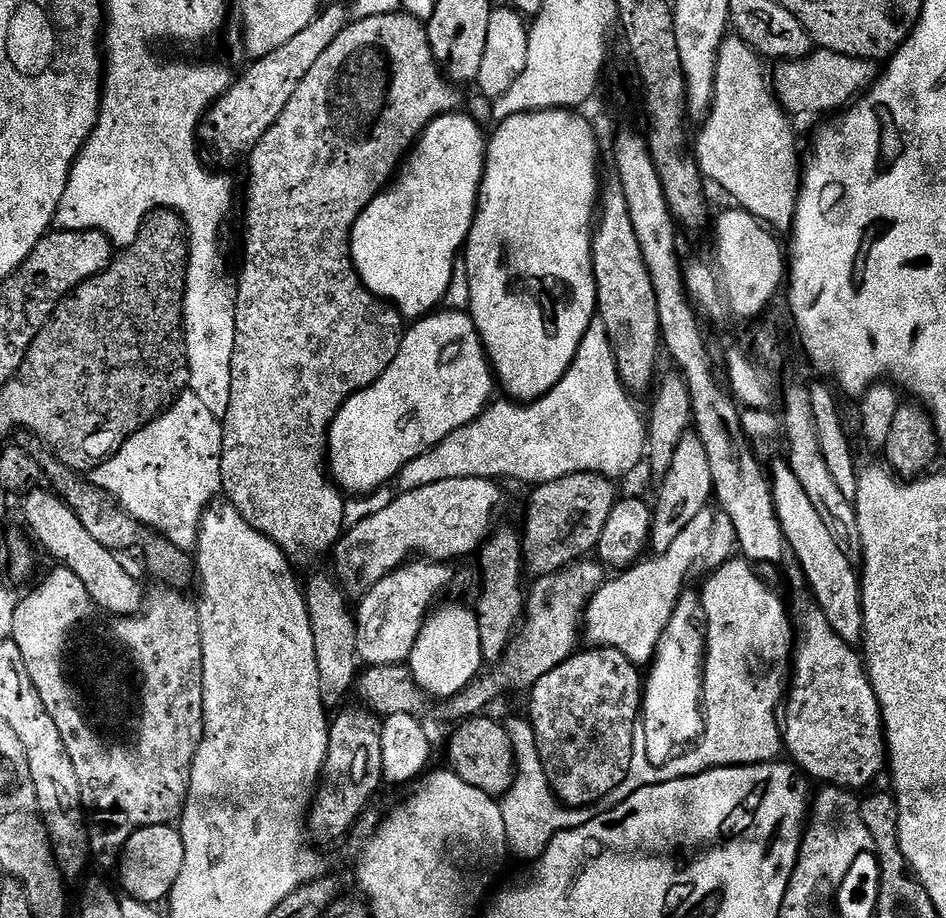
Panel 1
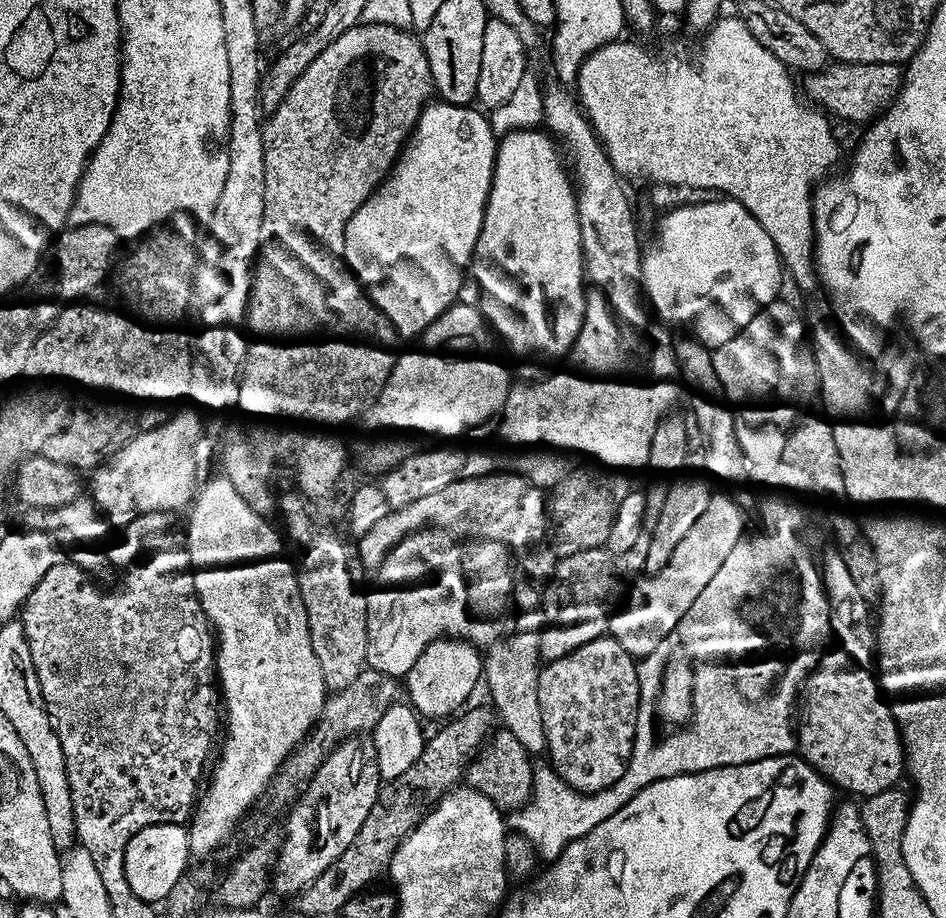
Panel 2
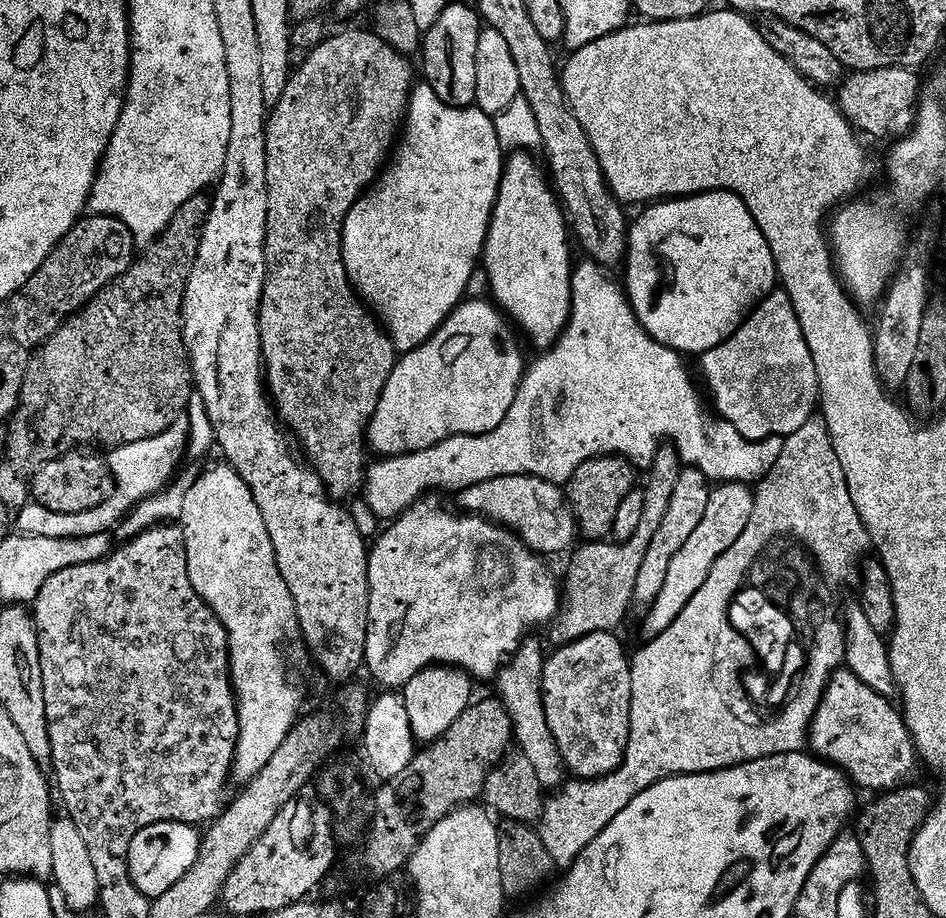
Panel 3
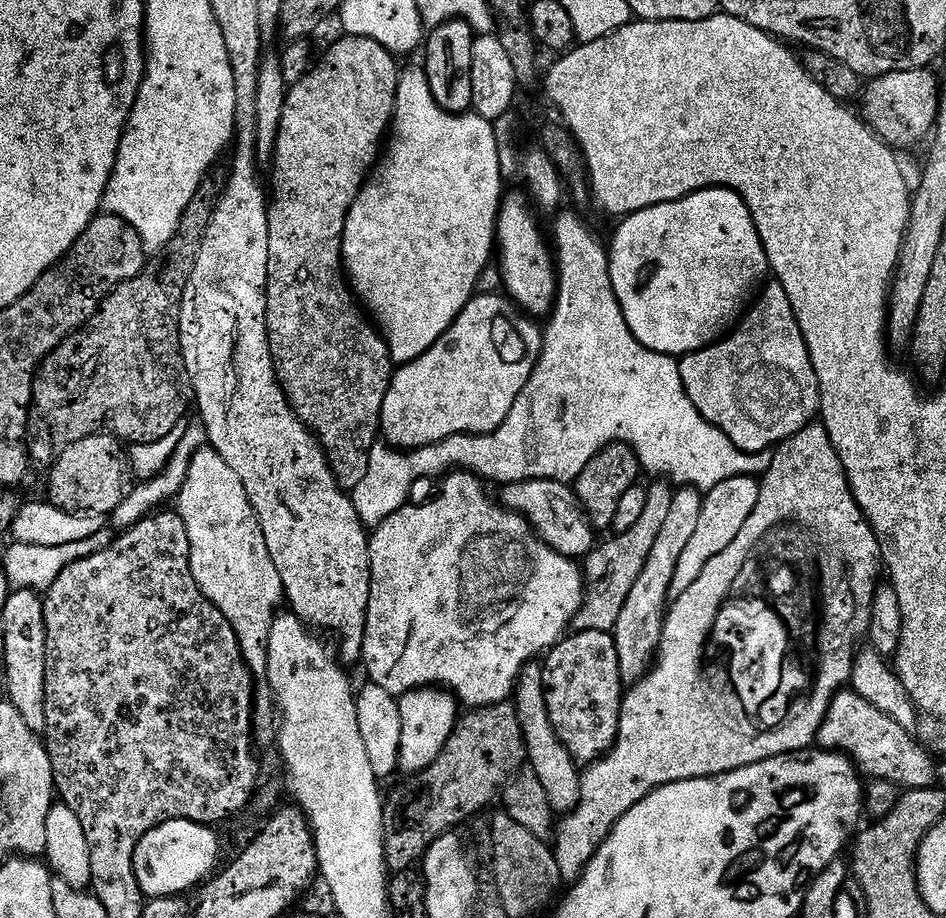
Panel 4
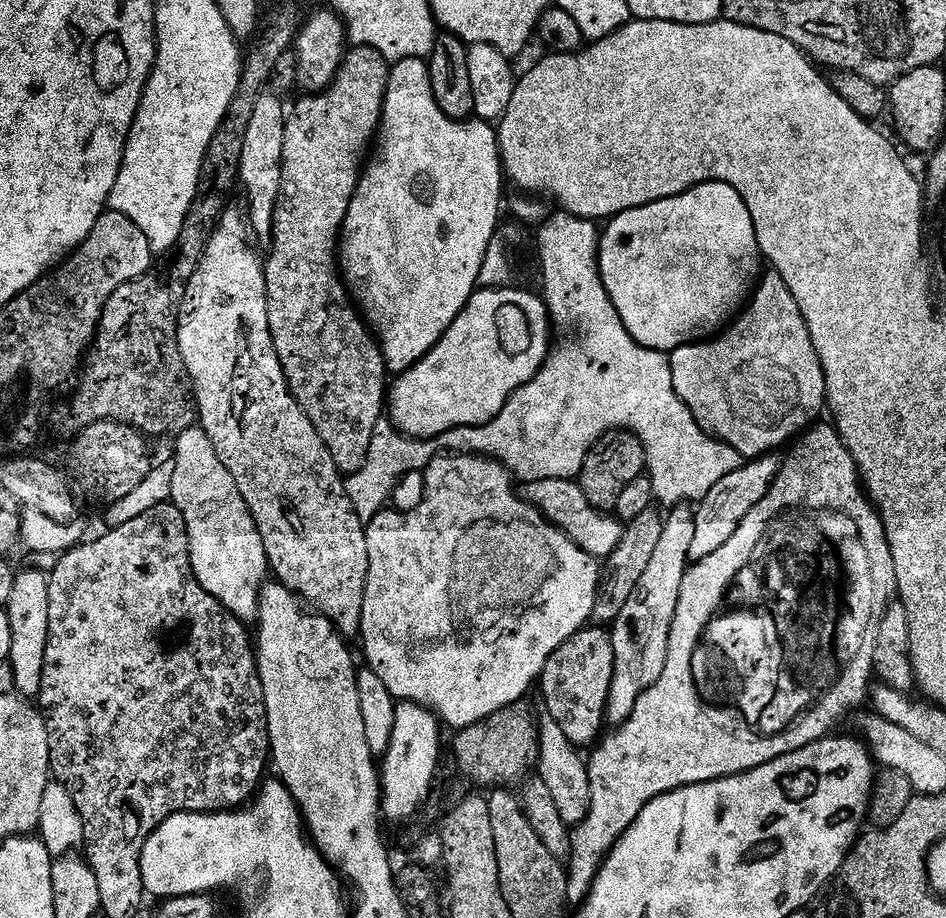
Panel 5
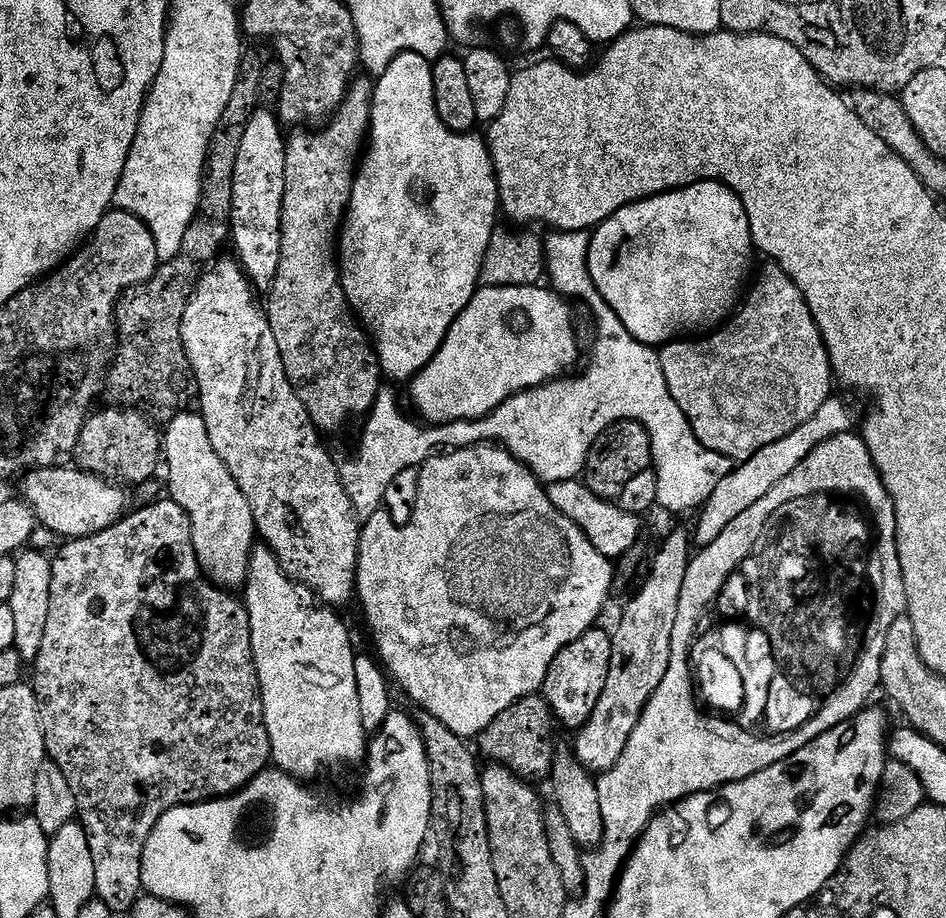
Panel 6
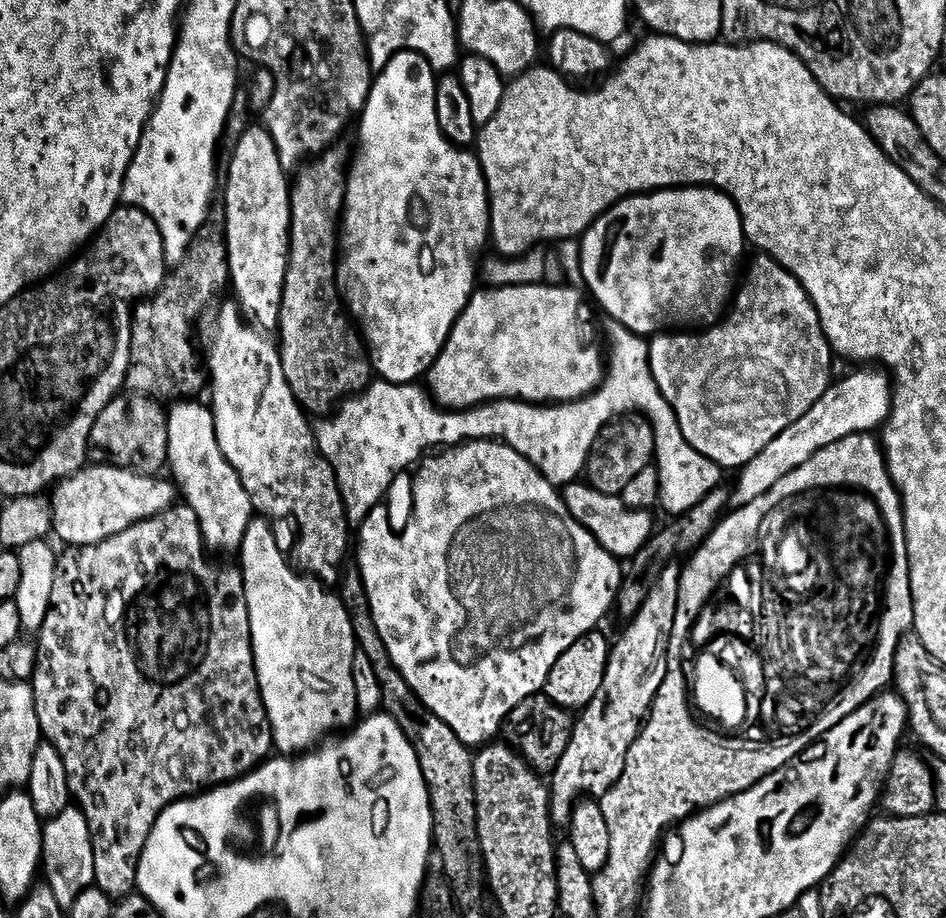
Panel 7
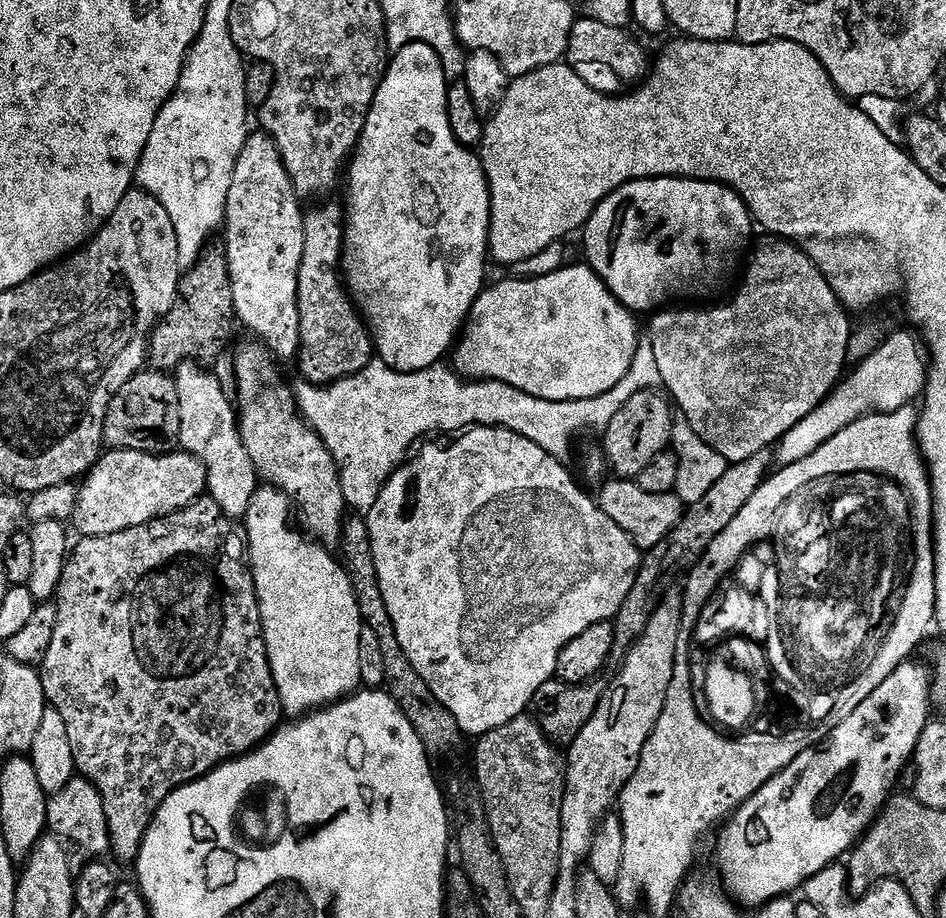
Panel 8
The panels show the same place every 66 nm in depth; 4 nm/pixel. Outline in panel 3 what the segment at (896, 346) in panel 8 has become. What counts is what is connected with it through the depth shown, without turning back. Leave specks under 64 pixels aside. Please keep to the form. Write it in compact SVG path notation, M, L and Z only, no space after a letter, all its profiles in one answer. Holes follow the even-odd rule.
M724 482L712 488L710 494L710 506L706 506L706 514L702 517L702 523L698 525L698 530L694 530L694 535L688 539L686 546L678 550L674 562L670 562L670 570L666 573L666 586L662 586L662 592L656 596L656 600L650 605L648 617L644 620L644 628L648 631L649 637L662 636L668 631L668 627L686 610L686 602L702 590L702 582L710 578L710 570L734 542L742 535L742 530L746 530L746 522L750 522L750 514L754 514L754 502L756 497L753 489L746 484L735 482Z

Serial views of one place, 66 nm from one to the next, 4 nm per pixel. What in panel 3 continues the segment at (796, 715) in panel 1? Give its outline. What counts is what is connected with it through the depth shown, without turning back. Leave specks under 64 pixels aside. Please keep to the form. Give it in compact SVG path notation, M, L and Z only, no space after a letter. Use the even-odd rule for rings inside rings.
M836 670L828 677L828 684L823 688L824 697L816 708L816 716L812 720L812 727L808 729L807 743L810 745L811 755L821 759L825 764L832 764L840 769L857 789L865 788L871 794L883 794L894 788L905 787L908 780L918 768L916 743L912 740L910 730L904 721L903 711L892 705L889 697L878 694L866 686L854 673L849 670Z

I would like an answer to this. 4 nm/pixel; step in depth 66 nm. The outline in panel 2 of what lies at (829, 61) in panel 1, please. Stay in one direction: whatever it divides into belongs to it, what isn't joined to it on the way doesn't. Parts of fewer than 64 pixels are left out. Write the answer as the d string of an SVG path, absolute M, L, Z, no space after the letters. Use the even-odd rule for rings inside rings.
M836 62L820 72L805 75L803 80L803 95L817 109L823 110L829 117L835 118L837 121L839 121L838 119L849 120L852 124L868 126L892 107L892 101L900 95L904 72L899 64L843 64Z

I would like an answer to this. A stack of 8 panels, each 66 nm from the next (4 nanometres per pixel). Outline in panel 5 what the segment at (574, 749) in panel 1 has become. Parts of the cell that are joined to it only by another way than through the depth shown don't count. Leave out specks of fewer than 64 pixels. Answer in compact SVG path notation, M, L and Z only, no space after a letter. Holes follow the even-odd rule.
M585 626L575 632L546 662L538 681L538 692L544 695L544 708L562 726L566 738L577 746L595 745L601 739L600 731L606 728L606 713L610 698L610 684L614 682L614 642L611 631L600 626Z

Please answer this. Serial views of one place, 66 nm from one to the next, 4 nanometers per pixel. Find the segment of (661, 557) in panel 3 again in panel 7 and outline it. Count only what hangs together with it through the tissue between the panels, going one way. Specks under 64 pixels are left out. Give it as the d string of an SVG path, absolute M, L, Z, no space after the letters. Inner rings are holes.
M669 566L662 570L662 574L650 585L635 616L627 621L620 641L611 645L606 666L606 678L602 678L602 686L598 694L579 713L578 719L572 726L570 746L566 746L566 754L562 754L562 762L558 762L555 772L550 777L550 792L557 801L570 800L587 794L592 798L599 798L622 778L622 770L626 770L626 758L630 754L630 746L640 736L652 704L656 700L658 690L662 690L662 682L666 682L668 669L668 647L674 630L674 618L678 614L678 594L680 593L681 569Z

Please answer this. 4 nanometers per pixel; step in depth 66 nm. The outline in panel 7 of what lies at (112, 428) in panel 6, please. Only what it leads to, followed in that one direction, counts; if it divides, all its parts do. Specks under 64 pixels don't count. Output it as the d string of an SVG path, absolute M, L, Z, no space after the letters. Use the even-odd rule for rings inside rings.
M121 394L111 400L94 422L91 443L112 456L120 456L119 463L131 466L144 474L160 474L168 464L168 412L150 396Z

